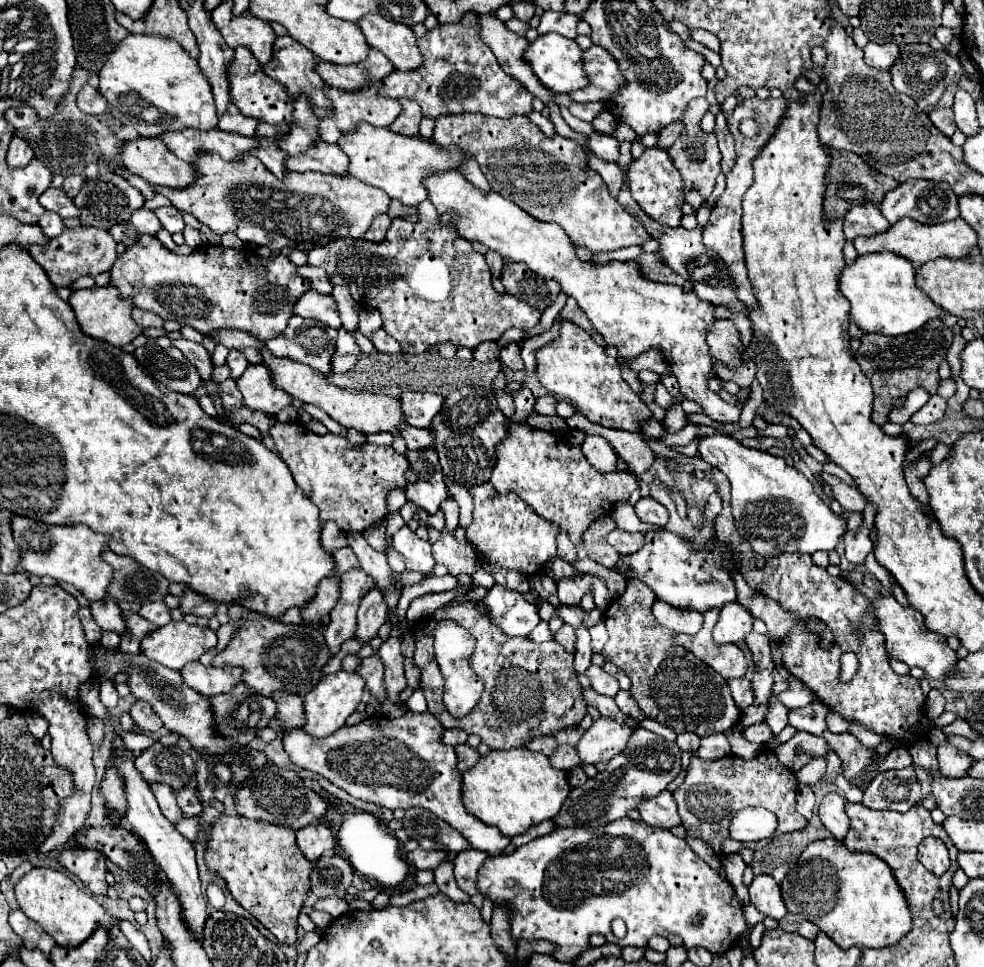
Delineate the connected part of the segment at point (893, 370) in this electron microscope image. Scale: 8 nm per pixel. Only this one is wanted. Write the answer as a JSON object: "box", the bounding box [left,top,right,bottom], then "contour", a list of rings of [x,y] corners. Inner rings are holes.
{"box":[855,318,953,424],"contour":[[[941,318],[929,320],[923,328],[905,334],[905,336],[881,336],[881,334],[865,334],[861,338],[861,346],[855,352],[855,360],[859,362],[863,374],[871,376],[875,390],[873,404],[873,422],[885,424],[887,414],[893,410],[893,398],[907,396],[915,386],[925,388],[929,394],[937,392],[939,374],[937,368],[945,360],[945,354],[953,342],[953,330],[945,328]]]}

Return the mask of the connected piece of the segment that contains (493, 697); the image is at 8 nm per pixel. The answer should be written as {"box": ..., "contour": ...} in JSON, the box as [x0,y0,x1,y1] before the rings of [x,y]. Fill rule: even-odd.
{"box":[413,600,587,750],"contour":[[[471,600],[437,610],[433,616],[415,626],[415,636],[417,644],[413,660],[421,670],[421,690],[427,698],[429,712],[435,714],[449,730],[457,728],[465,730],[467,734],[477,734],[491,750],[525,748],[539,736],[555,736],[559,730],[577,726],[587,714],[585,702],[581,698],[581,686],[573,670],[573,654],[565,652],[559,642],[535,644],[529,638],[505,640],[501,630],[493,630],[485,614]],[[441,618],[455,618],[455,622],[475,638],[471,668],[479,678],[483,678],[485,690],[479,704],[465,718],[451,718],[441,700],[445,678],[433,652],[433,630]]]}

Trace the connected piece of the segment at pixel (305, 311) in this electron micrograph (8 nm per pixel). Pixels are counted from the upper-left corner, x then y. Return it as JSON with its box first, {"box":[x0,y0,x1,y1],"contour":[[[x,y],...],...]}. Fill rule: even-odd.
{"box":[295,290,341,328],"contour":[[[309,290],[309,294],[303,294],[297,300],[295,312],[301,318],[313,318],[313,320],[319,320],[331,328],[341,328],[341,318],[337,312],[335,298],[319,294],[317,290]]]}

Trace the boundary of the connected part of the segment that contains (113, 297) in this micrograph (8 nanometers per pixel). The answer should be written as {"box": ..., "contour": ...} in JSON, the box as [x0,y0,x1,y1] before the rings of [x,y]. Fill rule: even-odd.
{"box":[69,286,143,348],"contour":[[[93,286],[93,288],[87,288],[87,290],[73,290],[71,298],[69,298],[69,304],[71,308],[75,310],[75,316],[79,320],[79,326],[81,330],[87,334],[87,336],[93,336],[93,338],[99,338],[99,340],[105,340],[117,348],[133,342],[135,336],[143,334],[143,328],[131,318],[131,312],[133,312],[133,302],[129,302],[127,298],[121,298],[119,296],[119,290],[115,286]]]}

